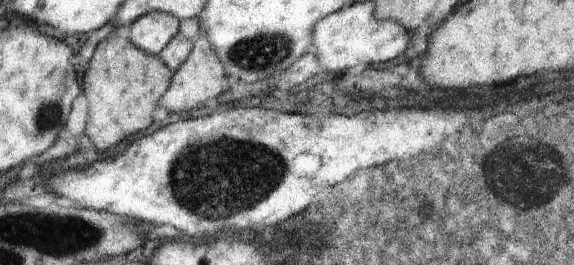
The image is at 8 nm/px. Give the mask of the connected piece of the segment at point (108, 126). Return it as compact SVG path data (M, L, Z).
M112 32L97 45L90 66L83 76L82 92L88 101L88 124L85 132L90 142L99 150L106 151L126 137L148 128L152 124L152 111L159 98L168 90L173 73L158 55L151 55L138 48L132 41Z

